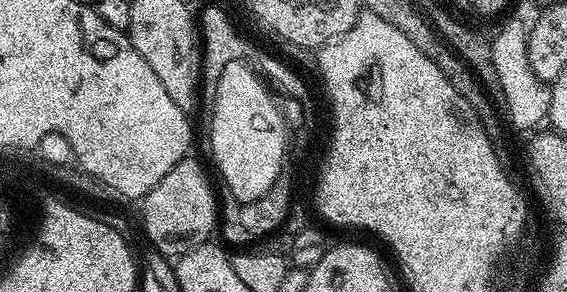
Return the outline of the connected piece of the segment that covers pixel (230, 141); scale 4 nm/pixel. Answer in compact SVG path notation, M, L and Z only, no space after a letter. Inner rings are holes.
M244 60L227 63L218 79L217 90L213 95L211 108L213 118L209 121L209 149L213 152L213 161L225 180L228 196L242 203L259 199L273 181L273 173L281 161L281 116L283 109L277 106L278 98L274 96L268 84L259 76L258 70Z

